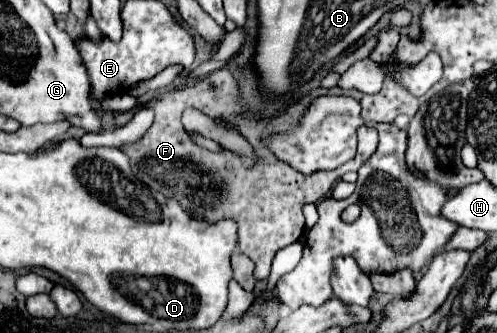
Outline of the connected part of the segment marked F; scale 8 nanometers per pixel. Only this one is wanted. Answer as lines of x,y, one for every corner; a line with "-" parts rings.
219,69
203,81
189,85
181,91
153,97
143,103
143,107
149,107
155,113
153,125
139,141
123,145
121,151
129,157
135,181
141,181
151,189
163,191
165,197
179,201
181,207
193,217
207,221
227,217
235,219
239,223
239,249
255,263
255,279
263,281
269,277
275,253
295,243
303,235
303,205
319,201
321,195
331,189
335,179
343,175
343,171
301,175
287,163
277,159
275,153
263,145
263,135
257,135
257,143
253,145
261,159
255,161
255,167
251,171
243,169
239,157
227,149
223,153
211,153
193,145
181,125
183,109
195,107
209,117
223,117
237,127
243,115
233,115
225,109
229,107
229,101
235,101
233,97
239,97
237,83
227,69

